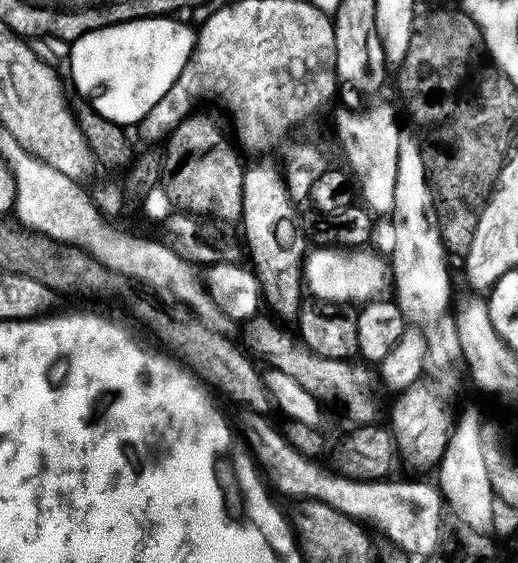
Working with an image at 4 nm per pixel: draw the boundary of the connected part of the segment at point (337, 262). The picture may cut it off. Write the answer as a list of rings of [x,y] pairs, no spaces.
[[[312,248],[302,265],[302,282],[316,302],[330,302],[341,308],[363,308],[381,301],[393,285],[393,267],[386,257],[371,254],[368,248]]]

